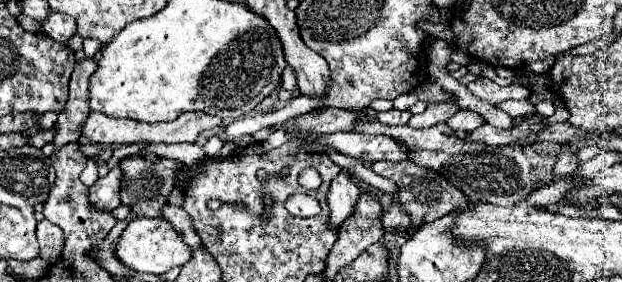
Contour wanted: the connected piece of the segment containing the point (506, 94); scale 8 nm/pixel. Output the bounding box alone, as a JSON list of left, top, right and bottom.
[467,77,529,104]

